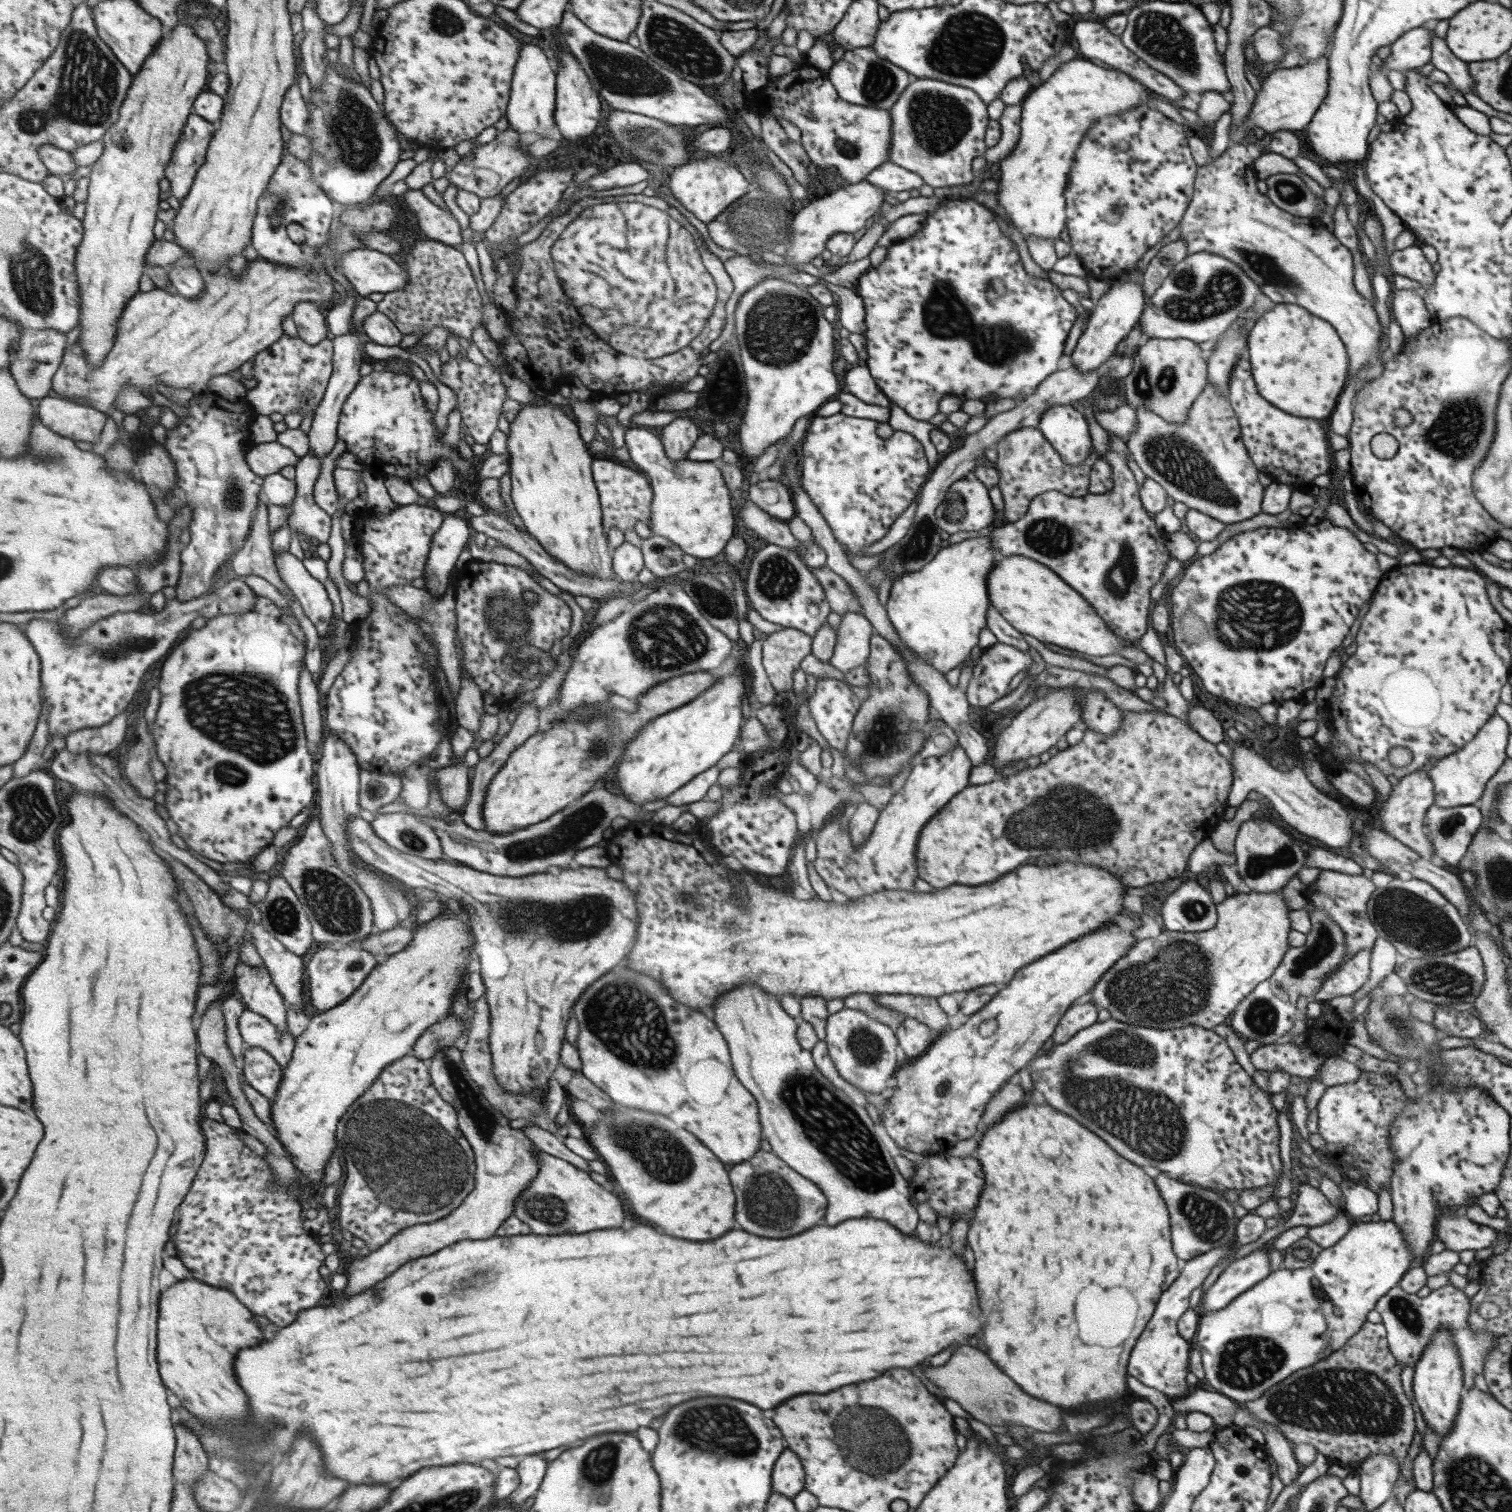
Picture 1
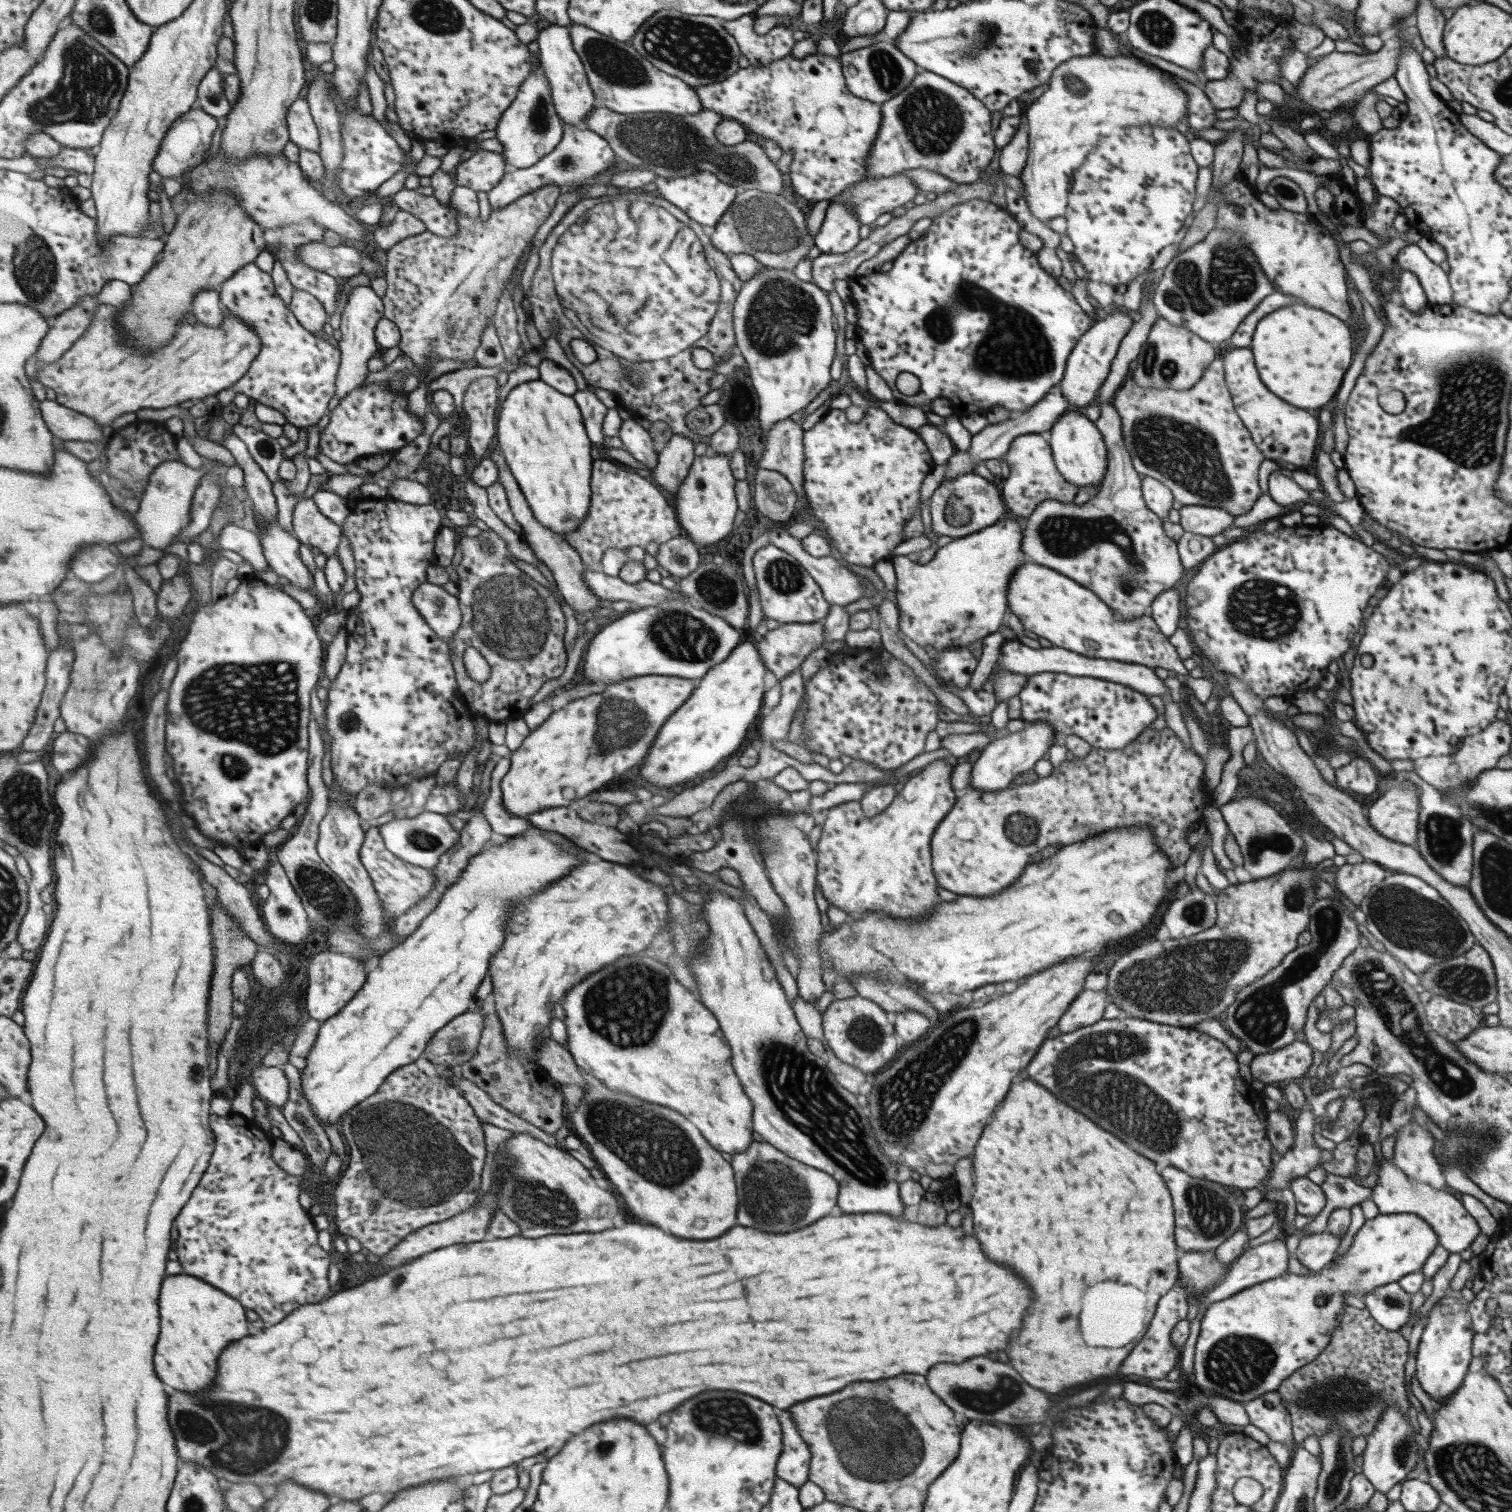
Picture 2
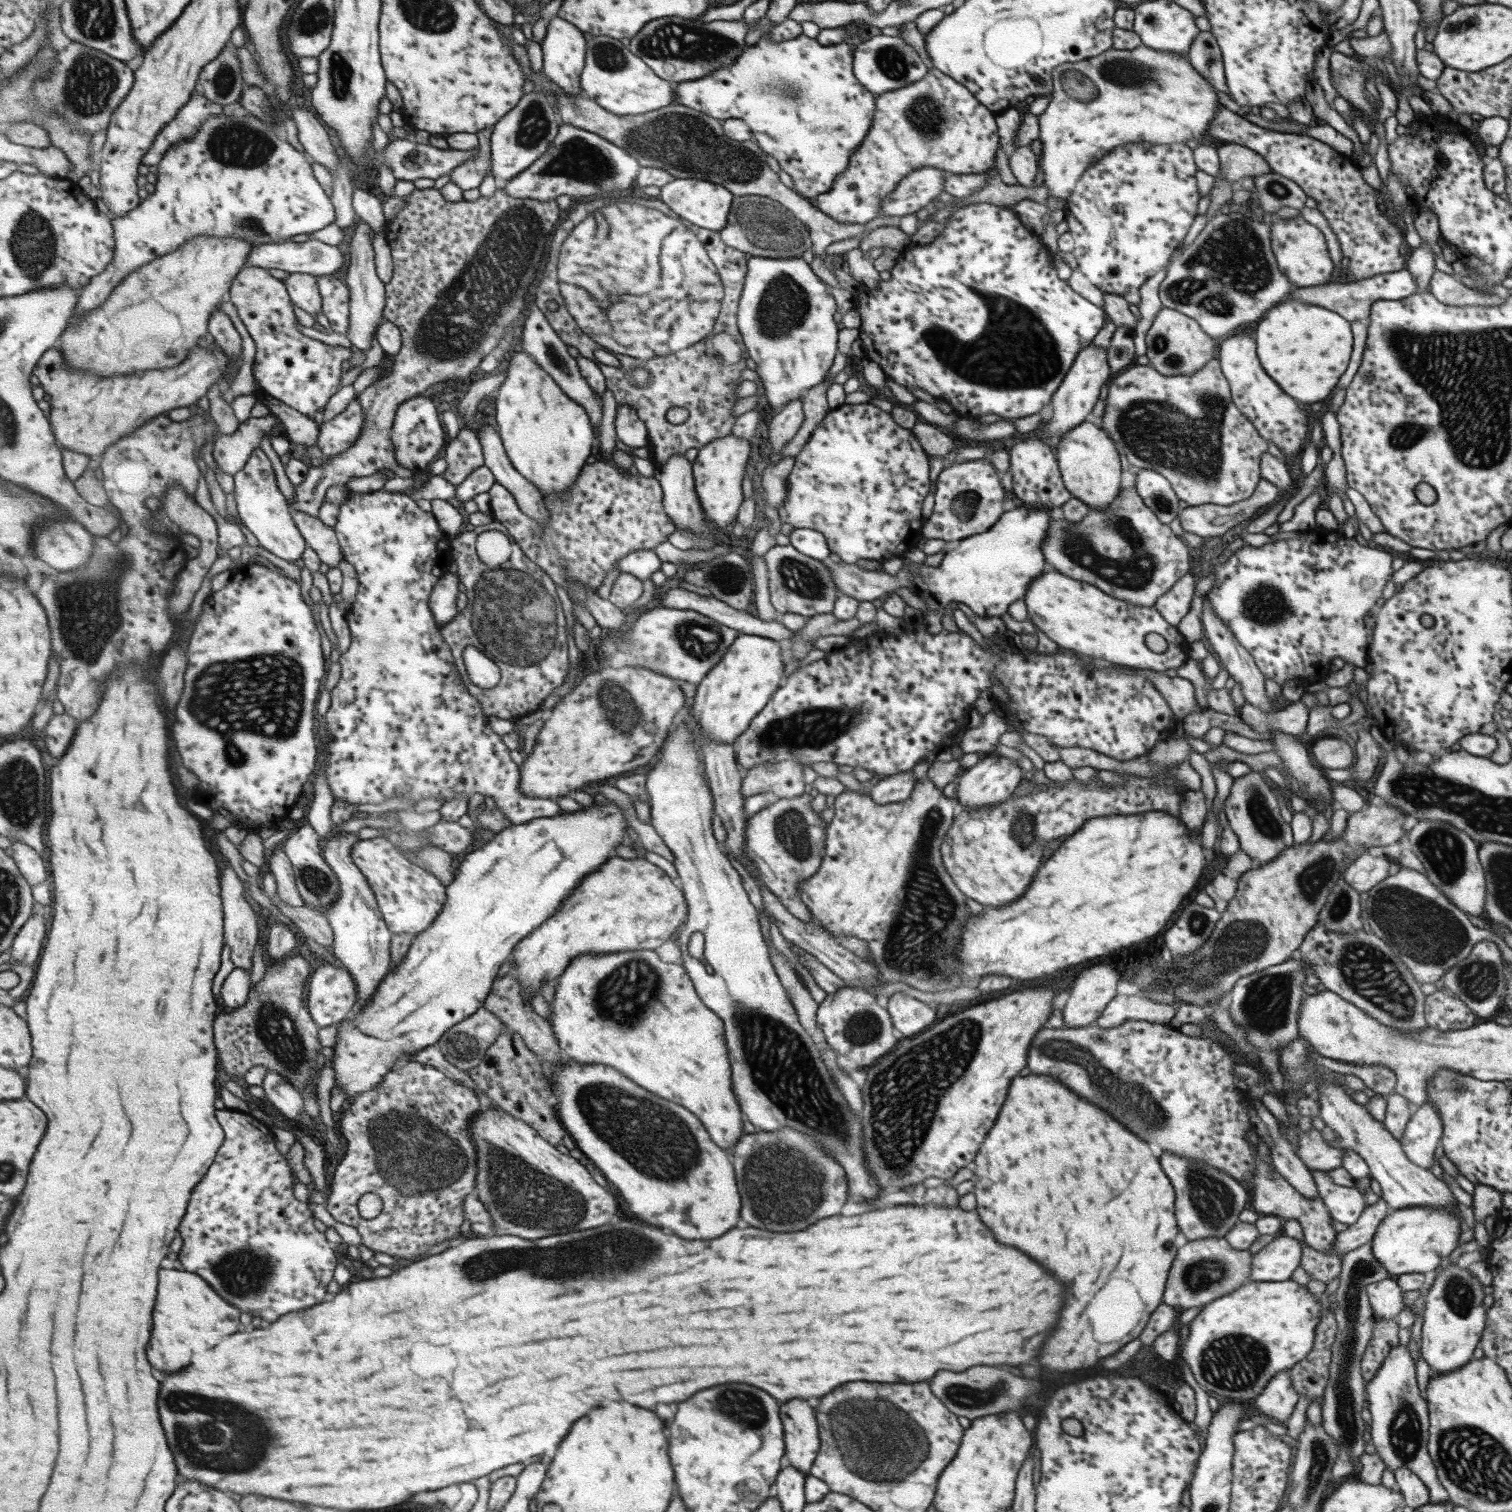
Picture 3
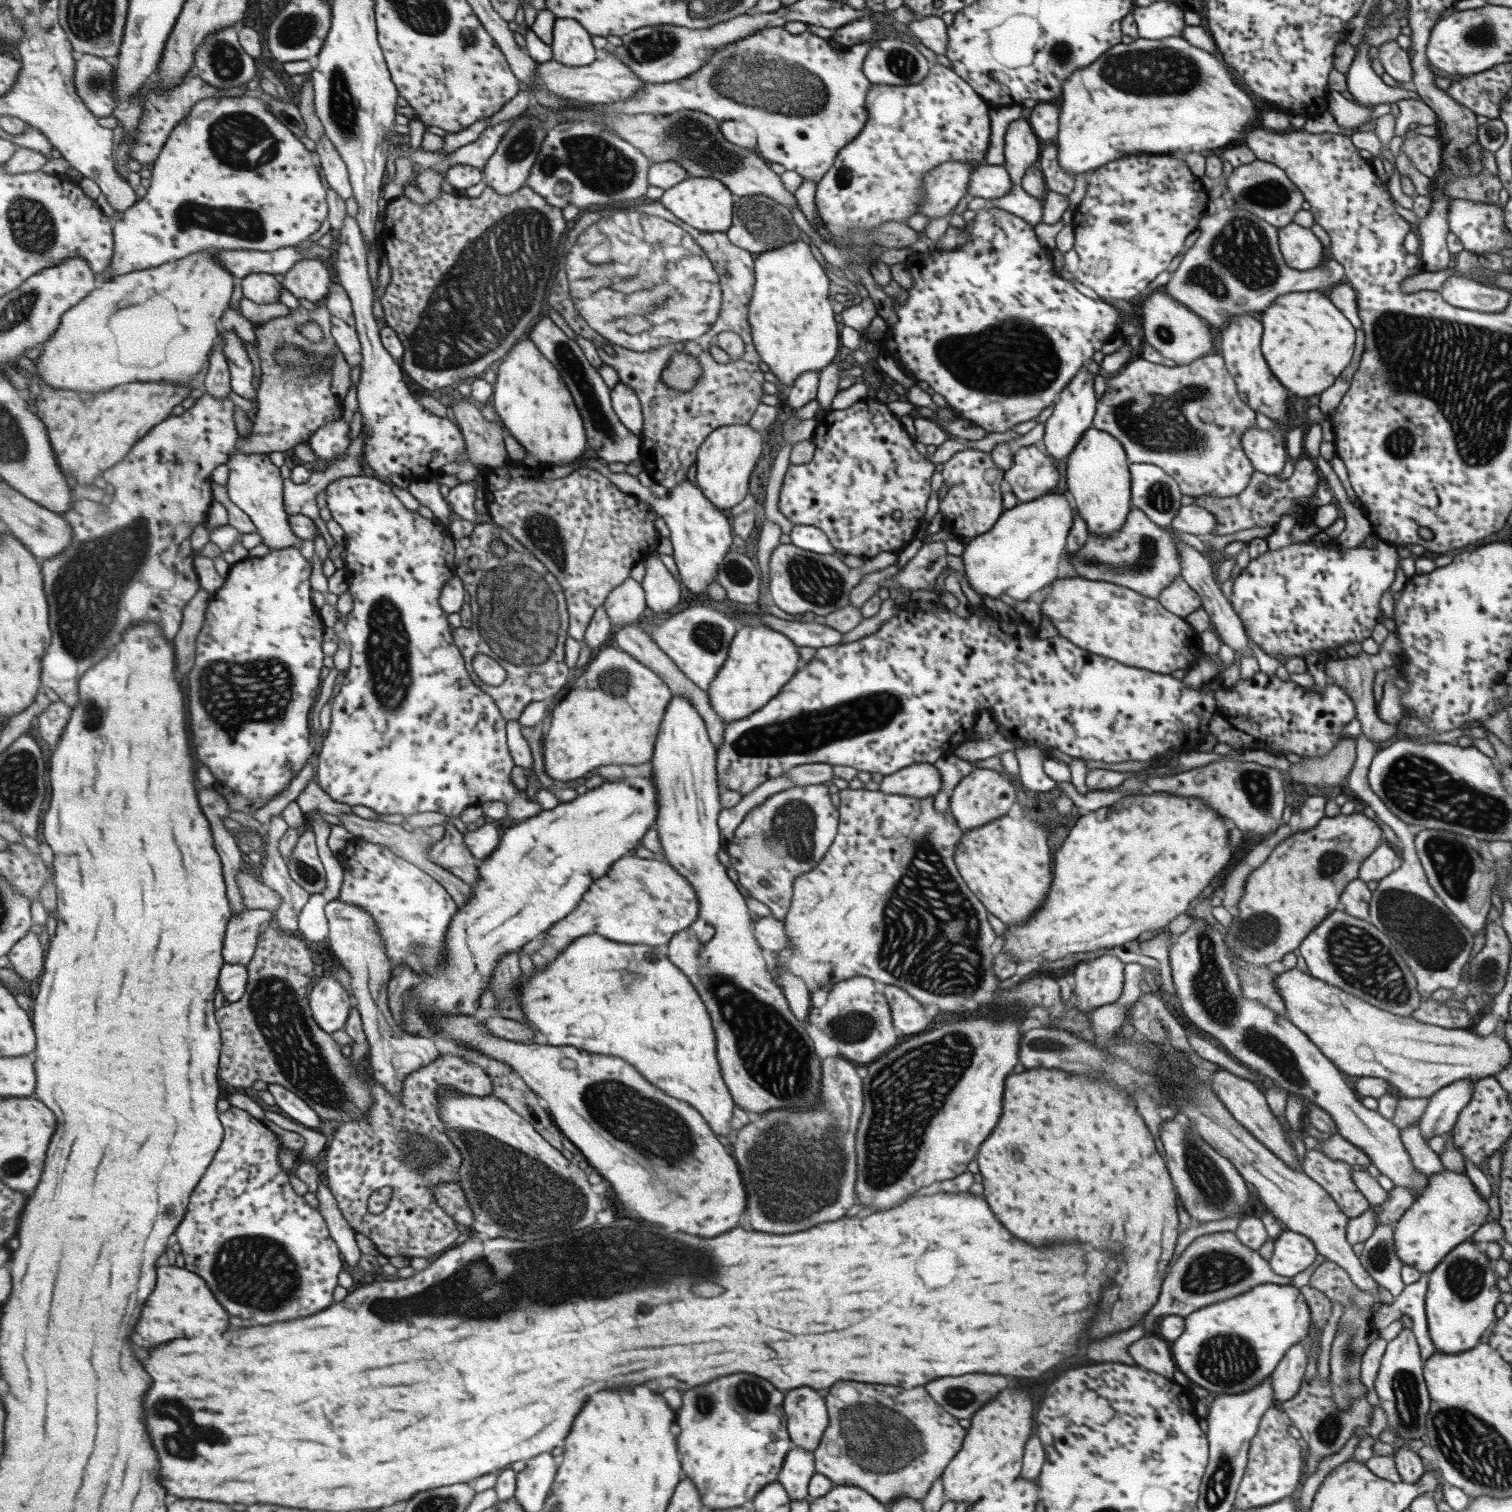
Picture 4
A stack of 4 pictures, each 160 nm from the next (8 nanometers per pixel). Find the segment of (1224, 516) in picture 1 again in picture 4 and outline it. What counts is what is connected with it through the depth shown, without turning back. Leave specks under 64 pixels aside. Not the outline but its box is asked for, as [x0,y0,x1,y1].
[1092,355,1256,498]

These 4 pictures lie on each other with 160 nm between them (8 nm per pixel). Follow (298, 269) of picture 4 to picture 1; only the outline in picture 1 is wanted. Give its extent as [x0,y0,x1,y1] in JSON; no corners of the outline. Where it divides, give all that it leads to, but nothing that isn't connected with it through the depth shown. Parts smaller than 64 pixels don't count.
[292,302,328,345]

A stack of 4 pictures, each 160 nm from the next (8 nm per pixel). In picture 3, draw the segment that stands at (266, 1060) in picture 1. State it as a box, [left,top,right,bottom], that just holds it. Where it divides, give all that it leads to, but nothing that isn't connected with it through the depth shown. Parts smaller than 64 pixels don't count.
[261,1071,305,1121]

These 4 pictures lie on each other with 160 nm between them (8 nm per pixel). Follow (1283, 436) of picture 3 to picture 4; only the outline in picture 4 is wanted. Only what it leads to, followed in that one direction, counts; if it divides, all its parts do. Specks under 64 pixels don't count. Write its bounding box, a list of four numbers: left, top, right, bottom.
[1219,313,1287,426]

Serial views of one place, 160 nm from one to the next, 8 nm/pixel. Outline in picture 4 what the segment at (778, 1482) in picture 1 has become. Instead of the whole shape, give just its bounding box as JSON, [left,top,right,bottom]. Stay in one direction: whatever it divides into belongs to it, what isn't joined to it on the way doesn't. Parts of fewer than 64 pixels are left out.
[783,1386,828,1452]

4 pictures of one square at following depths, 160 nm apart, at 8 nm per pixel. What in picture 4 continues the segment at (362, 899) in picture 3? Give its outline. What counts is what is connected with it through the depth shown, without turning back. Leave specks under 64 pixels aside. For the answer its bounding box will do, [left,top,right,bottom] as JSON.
[326,899,439,1097]

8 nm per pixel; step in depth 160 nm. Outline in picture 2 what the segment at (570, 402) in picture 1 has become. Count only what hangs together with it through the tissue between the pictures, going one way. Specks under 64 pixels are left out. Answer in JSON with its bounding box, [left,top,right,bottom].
[574,384,608,450]

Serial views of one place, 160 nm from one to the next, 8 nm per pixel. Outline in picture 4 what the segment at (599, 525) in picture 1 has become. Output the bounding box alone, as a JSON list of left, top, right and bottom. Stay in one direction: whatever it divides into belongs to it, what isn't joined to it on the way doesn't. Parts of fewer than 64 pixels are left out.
[493,337,589,472]

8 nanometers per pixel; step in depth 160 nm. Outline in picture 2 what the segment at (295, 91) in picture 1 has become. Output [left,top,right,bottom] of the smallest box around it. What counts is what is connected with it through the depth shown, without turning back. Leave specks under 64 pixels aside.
[288,99,320,153]

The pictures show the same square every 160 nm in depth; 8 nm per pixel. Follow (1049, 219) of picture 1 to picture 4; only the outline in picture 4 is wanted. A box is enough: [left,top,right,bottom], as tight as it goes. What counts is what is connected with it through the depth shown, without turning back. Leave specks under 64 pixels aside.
[1055,36,1260,176]

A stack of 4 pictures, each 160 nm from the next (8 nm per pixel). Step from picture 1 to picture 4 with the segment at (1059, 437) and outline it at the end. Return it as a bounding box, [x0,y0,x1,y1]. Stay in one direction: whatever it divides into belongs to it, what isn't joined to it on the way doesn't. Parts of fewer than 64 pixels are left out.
[1066,427,1130,535]

